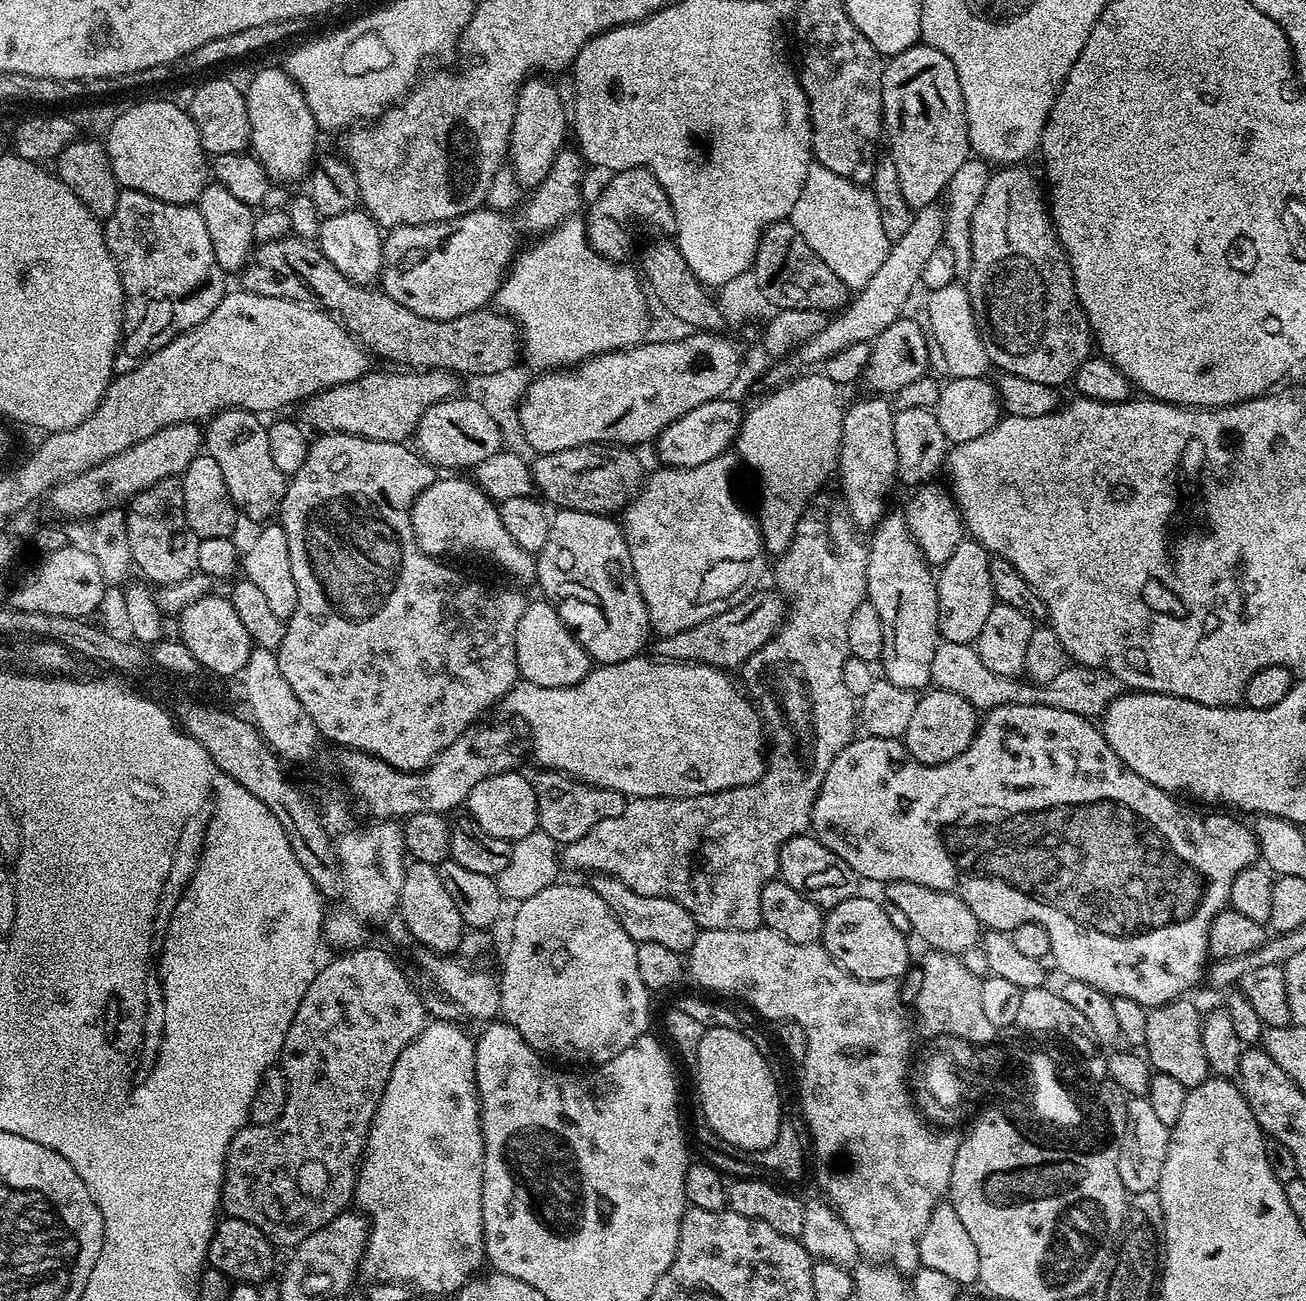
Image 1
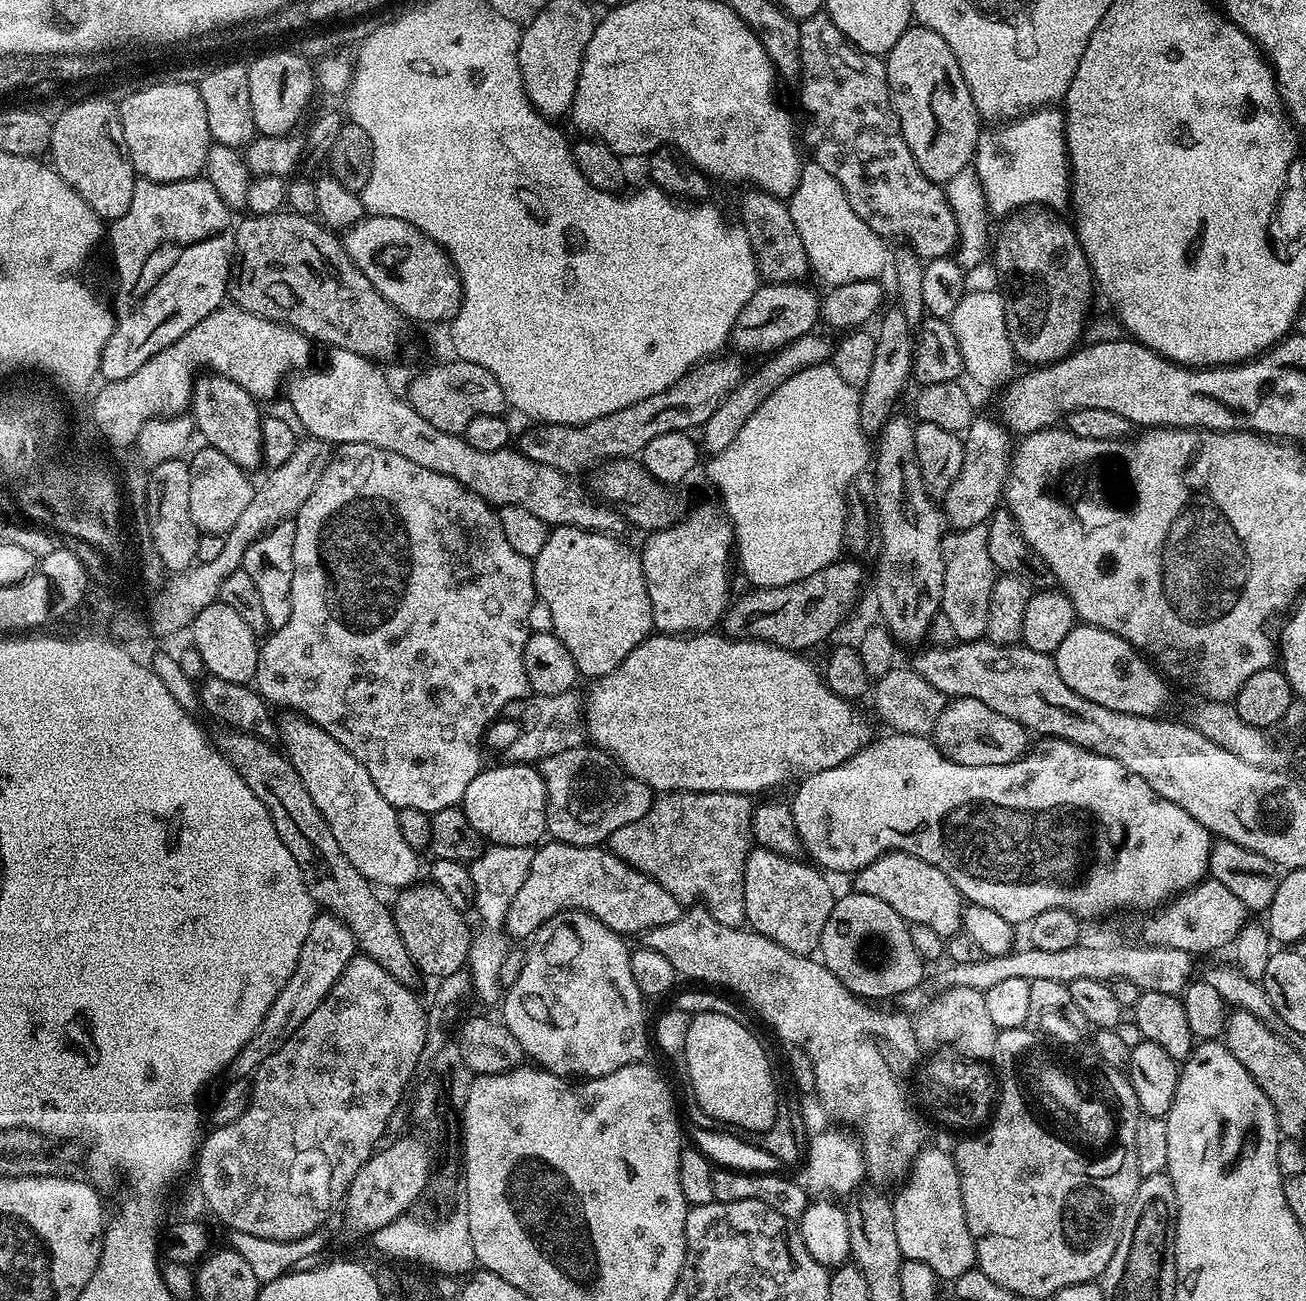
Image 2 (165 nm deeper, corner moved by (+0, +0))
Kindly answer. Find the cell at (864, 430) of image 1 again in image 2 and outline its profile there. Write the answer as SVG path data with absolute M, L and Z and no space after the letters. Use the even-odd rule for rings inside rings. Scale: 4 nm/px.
M892 306L888 313L881 315L880 329L875 329L874 363L870 378L866 378L863 388L859 389L861 414L860 421L869 433L879 433L884 423L894 415L892 403L900 396L908 376L914 372L914 331L907 325L906 314L899 306Z

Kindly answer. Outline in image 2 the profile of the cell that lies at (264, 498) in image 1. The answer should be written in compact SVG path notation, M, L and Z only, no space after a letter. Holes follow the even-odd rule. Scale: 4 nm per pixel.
M204 372L193 381L190 414L197 433L204 436L204 442L209 447L226 455L245 470L253 470L252 468L260 466L262 462L262 414L258 412L256 404L255 397L225 376Z

